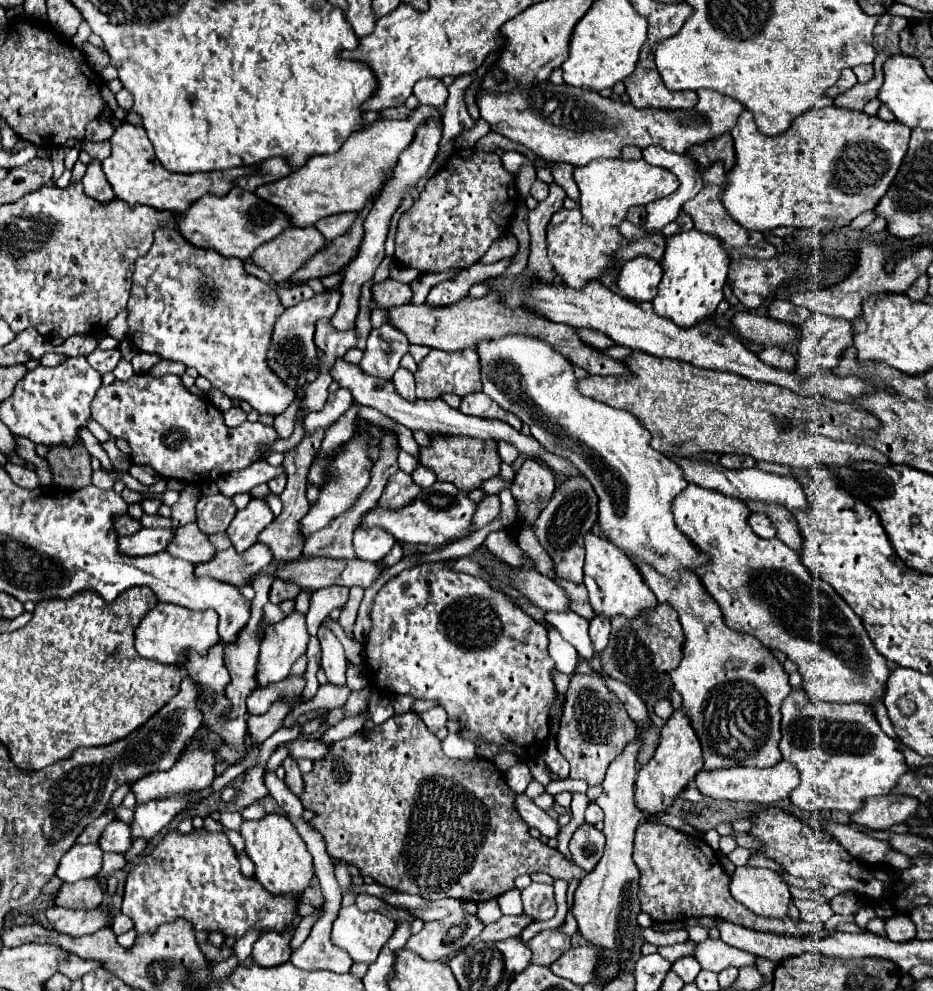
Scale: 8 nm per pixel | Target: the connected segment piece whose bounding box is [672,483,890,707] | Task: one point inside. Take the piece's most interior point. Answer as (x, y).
(762, 588)

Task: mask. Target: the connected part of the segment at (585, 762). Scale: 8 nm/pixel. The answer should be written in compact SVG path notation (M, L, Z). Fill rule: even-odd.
M574 675L566 691L564 715L560 719L558 731L558 751L570 763L570 777L584 779L588 785L598 785L604 781L608 765L624 751L624 745L636 737L634 721L628 717L624 705L606 687L600 675Z

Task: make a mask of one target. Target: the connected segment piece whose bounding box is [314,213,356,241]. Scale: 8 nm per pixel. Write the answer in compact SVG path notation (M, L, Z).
M340 213L340 215L324 217L324 219L318 221L314 227L330 241L330 239L340 237L344 231L348 231L354 219L356 219L356 213Z

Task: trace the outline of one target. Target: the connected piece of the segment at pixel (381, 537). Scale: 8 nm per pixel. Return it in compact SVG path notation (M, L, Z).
M358 527L354 533L356 555L364 561L380 561L392 547L396 539L380 527Z

